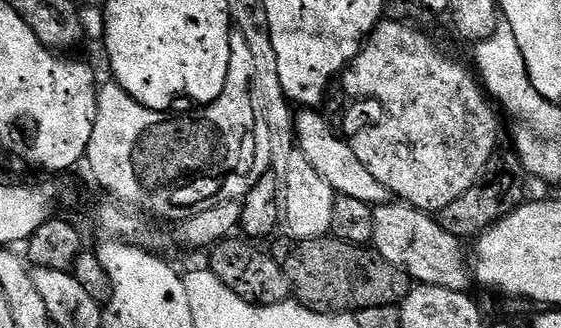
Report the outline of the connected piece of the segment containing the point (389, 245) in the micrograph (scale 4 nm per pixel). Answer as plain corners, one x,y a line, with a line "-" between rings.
390,201
375,207
373,213
373,237
371,238
373,249
389,265
397,265
416,284
424,287
440,287
441,289
453,289
454,291
467,291
473,283
473,267
469,262
469,251
453,233
445,233
441,229
438,218
426,211
418,211
402,201

